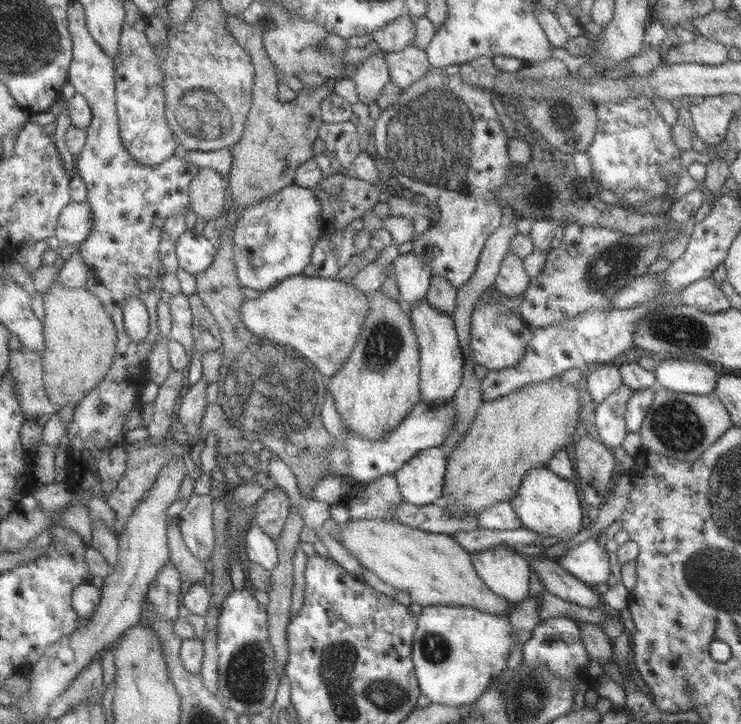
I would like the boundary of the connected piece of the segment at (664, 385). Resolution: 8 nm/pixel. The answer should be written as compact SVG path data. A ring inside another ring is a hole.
M693 359L691 362L681 360L660 360L654 368L656 388L685 392L697 396L713 393L717 372L708 362Z

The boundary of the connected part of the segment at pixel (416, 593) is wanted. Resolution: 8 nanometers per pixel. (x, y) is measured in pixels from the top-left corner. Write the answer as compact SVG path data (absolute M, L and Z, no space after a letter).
M349 519L339 524L339 540L367 570L371 570L396 592L407 592L424 607L435 605L471 606L483 612L509 614L509 600L498 596L477 573L473 554L451 534L425 532L397 520Z

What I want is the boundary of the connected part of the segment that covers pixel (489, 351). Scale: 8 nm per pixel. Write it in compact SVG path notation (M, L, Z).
M491 298L487 304L476 305L472 317L472 356L477 364L484 366L488 371L501 371L521 363L533 339L534 329L521 318L505 310Z

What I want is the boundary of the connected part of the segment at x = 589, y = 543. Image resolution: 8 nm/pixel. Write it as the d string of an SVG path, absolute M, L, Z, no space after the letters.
M595 537L574 545L555 561L565 572L592 587L608 582L609 558Z

